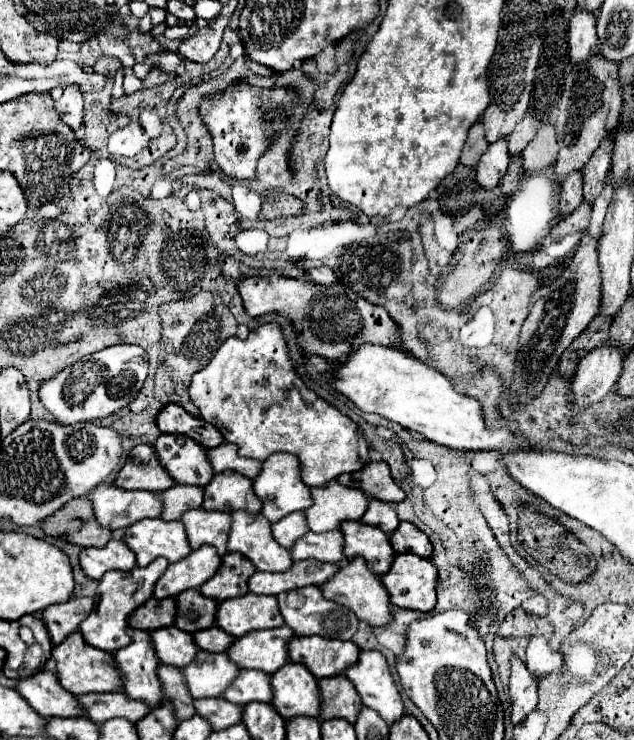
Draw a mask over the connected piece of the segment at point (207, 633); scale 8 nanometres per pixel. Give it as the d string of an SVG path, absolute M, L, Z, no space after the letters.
M212 626L210 630L200 630L198 634L194 634L194 642L198 644L198 648L208 652L226 652L232 646L234 636L218 626Z

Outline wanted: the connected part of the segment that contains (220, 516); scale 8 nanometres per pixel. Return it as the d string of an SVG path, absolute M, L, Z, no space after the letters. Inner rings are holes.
M204 508L188 510L182 514L182 524L188 534L188 542L192 550L198 550L204 544L216 546L218 554L226 554L226 544L228 544L228 534L230 534L230 524L232 516L226 512L208 512Z

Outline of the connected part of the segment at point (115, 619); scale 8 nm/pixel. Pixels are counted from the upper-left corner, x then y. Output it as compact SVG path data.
M156 558L146 568L136 566L130 572L122 572L122 570L106 572L104 578L100 580L100 586L98 586L98 604L92 610L92 614L80 624L80 632L82 632L84 640L90 646L104 650L104 652L116 652L116 650L128 646L130 644L130 636L126 634L128 618L140 604L144 604L146 600L152 598L154 584L158 582L158 578L166 570L166 566L168 566L166 558Z

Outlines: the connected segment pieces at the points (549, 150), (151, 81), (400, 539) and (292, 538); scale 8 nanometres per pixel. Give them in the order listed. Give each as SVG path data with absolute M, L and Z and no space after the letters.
M544 122L538 128L536 138L524 148L524 168L530 172L538 172L542 168L548 168L554 164L554 158L558 156L558 144L556 144L556 128L548 122Z
M154 68L146 78L144 78L144 88L150 88L150 86L156 86L156 84L162 84L164 80L168 80L170 76L164 72L162 74L162 70L160 68Z
M400 522L398 530L390 536L390 542L398 554L410 552L410 554L418 554L422 558L430 558L432 550L434 550L430 538L416 526L412 526L410 522Z
M304 512L288 514L286 518L282 518L276 524L272 524L272 536L284 548L292 548L294 542L300 540L308 532L310 532L310 528L308 528Z

